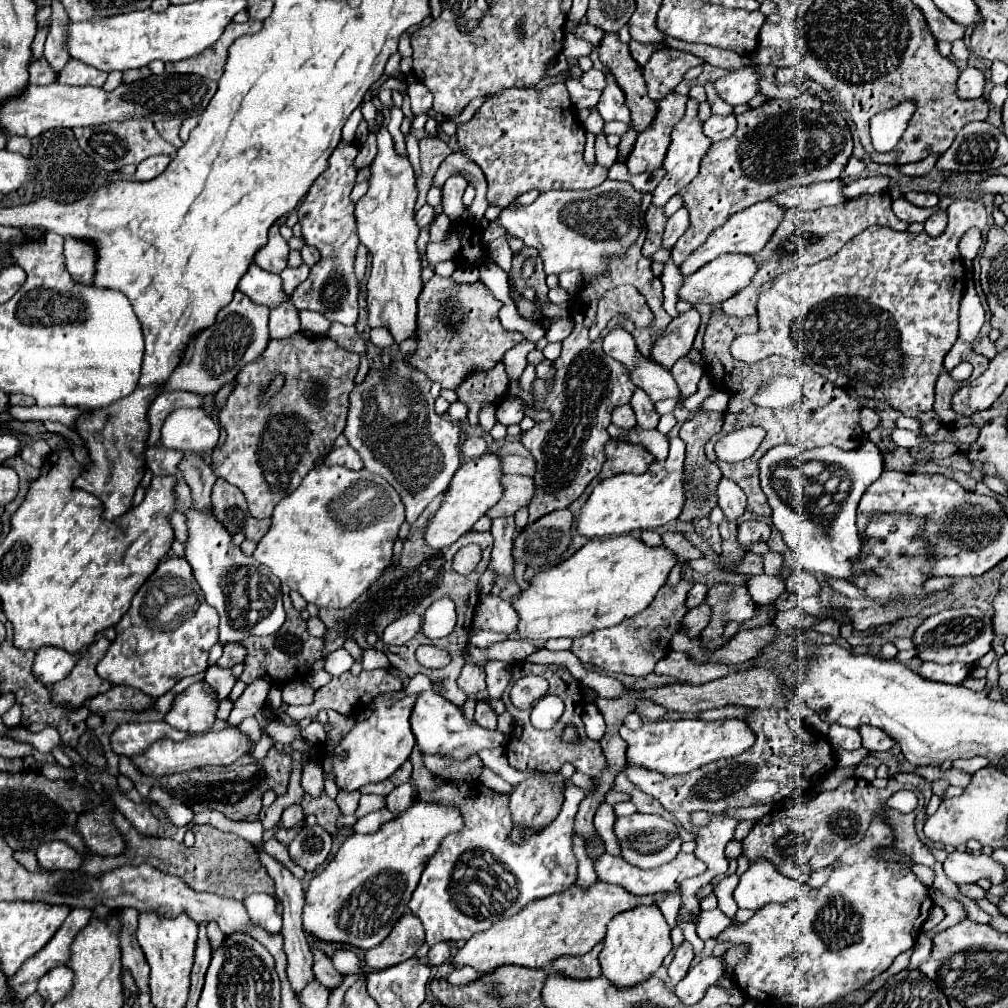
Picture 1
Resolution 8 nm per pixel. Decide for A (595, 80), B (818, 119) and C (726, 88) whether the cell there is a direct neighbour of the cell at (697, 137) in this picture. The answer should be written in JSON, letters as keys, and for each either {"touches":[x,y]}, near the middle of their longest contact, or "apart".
{"A":"apart","B":{"touches":[698,171]},"C":"apart"}

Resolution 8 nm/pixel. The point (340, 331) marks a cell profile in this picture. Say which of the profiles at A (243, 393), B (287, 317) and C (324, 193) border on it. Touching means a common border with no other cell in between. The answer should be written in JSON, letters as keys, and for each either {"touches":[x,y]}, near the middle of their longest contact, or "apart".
{"A":{"touches":[341,346]},"B":"apart","C":{"touches":[343,323]}}

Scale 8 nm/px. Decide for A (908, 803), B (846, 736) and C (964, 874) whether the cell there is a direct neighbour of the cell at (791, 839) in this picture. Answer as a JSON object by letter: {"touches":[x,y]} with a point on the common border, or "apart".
{"A":{"touches":[899,810]},"B":"apart","C":{"touches":[947,876]}}

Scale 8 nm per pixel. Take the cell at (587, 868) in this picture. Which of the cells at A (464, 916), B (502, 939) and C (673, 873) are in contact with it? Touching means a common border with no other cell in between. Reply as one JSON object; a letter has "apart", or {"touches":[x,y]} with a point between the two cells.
{"A":{"touches":[574,857]},"B":{"touches":[585,887]},"C":{"touches":[594,869]}}

